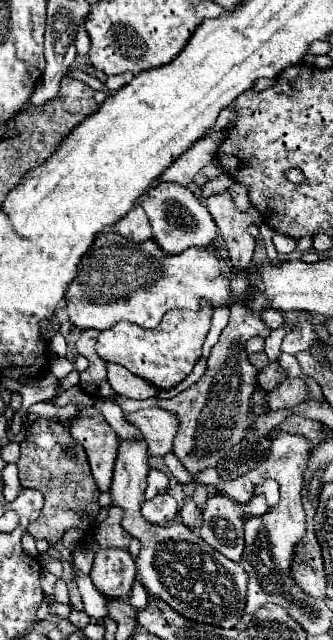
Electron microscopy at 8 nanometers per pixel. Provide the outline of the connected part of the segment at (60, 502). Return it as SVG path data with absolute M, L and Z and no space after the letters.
M36 419L26 429L26 437L20 443L20 459L16 465L20 471L20 485L40 489L46 499L42 515L28 525L28 533L36 541L46 539L48 543L56 543L70 527L82 527L88 537L92 535L92 521L100 509L100 489L92 477L82 445L70 437L68 429L62 423Z

